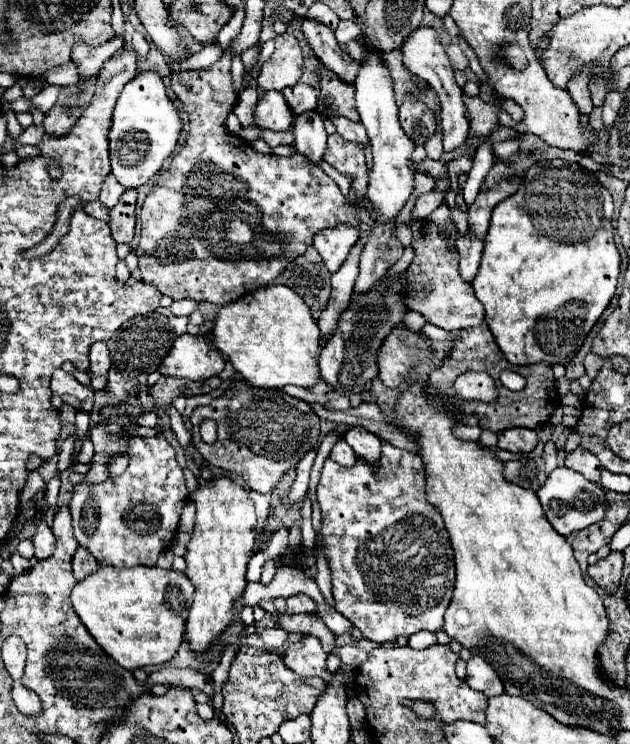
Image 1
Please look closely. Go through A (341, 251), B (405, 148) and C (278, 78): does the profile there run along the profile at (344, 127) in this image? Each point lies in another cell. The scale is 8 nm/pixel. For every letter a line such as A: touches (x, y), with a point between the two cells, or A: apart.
A: apart
B: touches (365, 131)
C: apart

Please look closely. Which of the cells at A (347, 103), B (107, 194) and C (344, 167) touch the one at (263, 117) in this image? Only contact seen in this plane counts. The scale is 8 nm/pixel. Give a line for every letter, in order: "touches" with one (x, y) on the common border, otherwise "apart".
A: apart
B: apart
C: apart

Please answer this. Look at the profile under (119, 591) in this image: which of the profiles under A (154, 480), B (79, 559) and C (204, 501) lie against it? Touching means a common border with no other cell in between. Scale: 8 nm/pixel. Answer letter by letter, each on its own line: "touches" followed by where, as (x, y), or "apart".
A: touches (126, 567)
B: touches (89, 574)
C: touches (191, 603)

